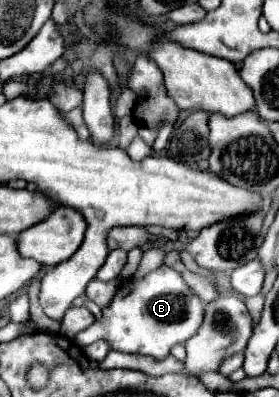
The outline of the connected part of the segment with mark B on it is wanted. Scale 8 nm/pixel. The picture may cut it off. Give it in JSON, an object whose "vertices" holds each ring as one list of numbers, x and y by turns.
{"vertices":[[160,266,146,278,132,282,130,286,122,286,112,304,102,310,102,318,98,318,86,330,78,332,74,342,78,346,88,346,92,342,104,340,110,344,112,350,118,352,166,358,172,346,186,342,198,330,202,316,204,304,184,284,182,276,168,266]]}

